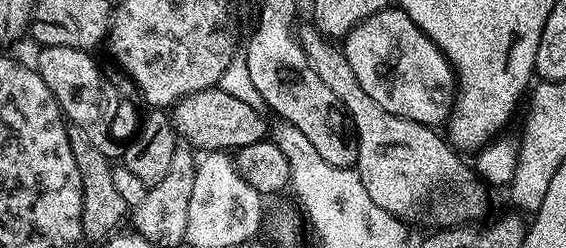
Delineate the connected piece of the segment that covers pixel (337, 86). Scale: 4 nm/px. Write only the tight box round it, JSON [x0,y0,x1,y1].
[298,24,489,227]

